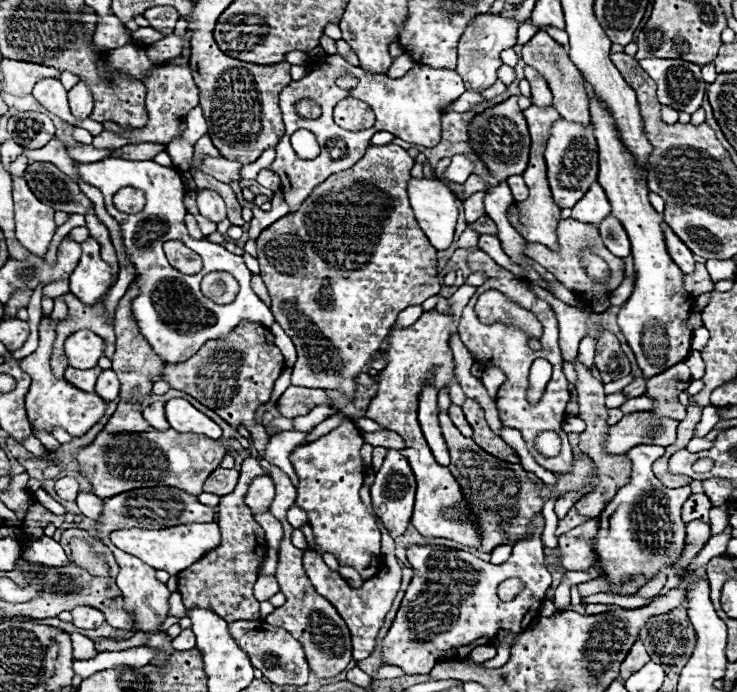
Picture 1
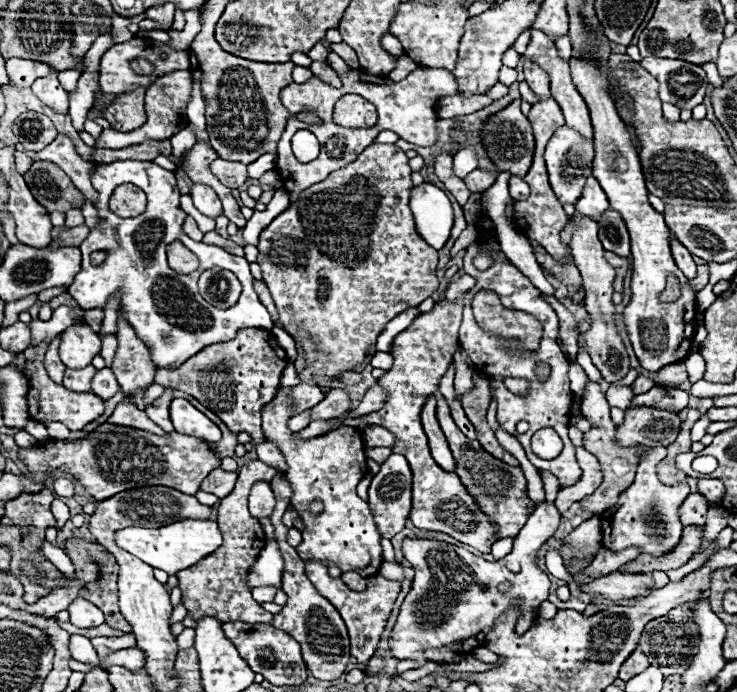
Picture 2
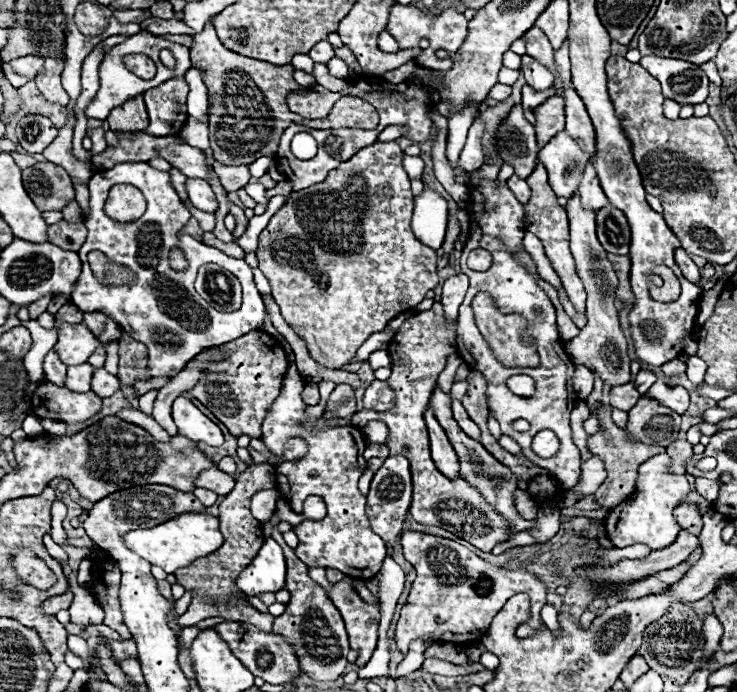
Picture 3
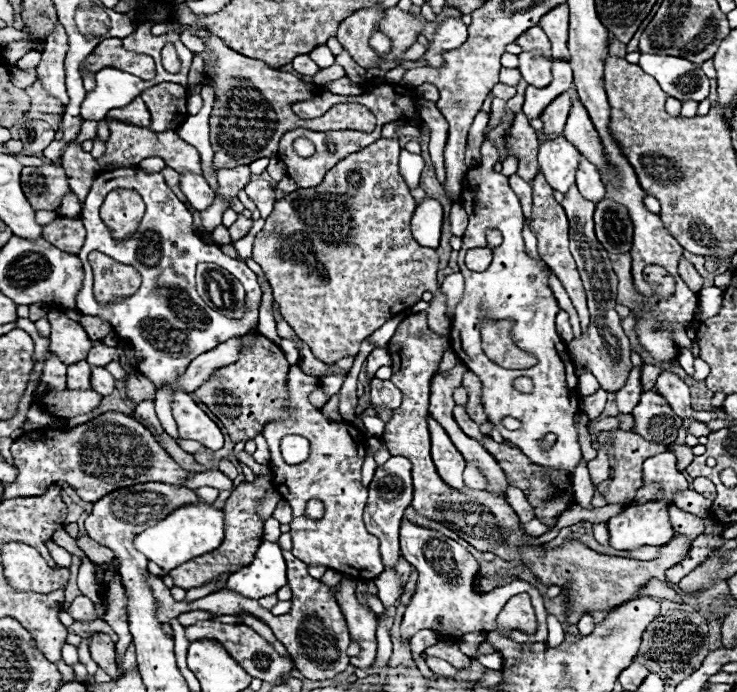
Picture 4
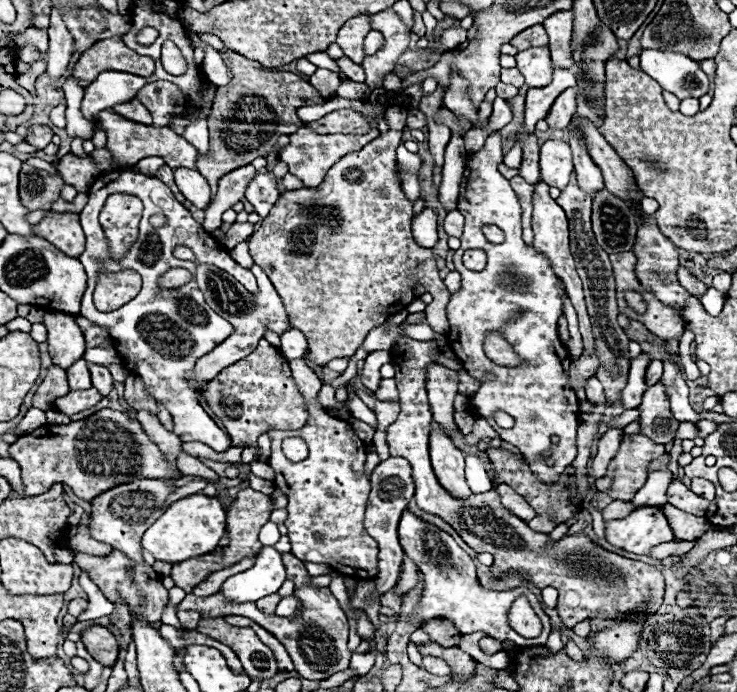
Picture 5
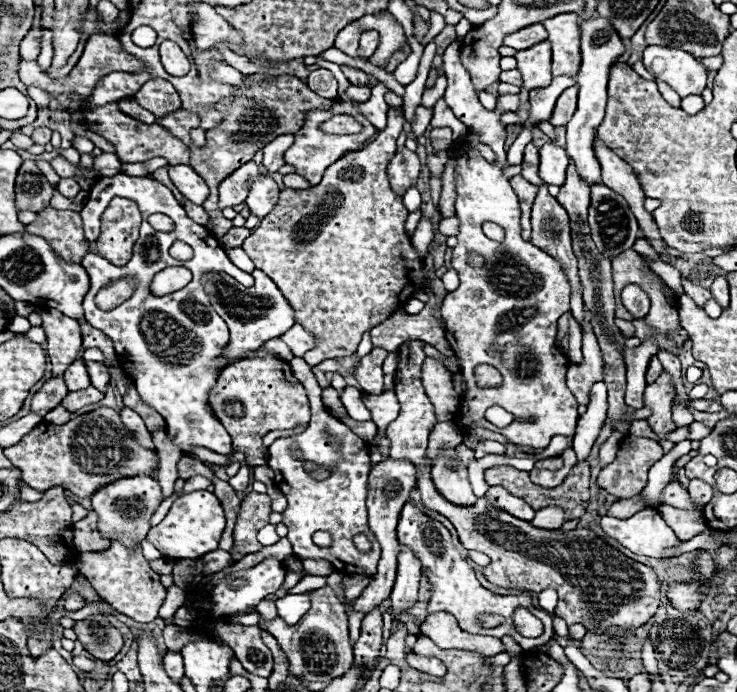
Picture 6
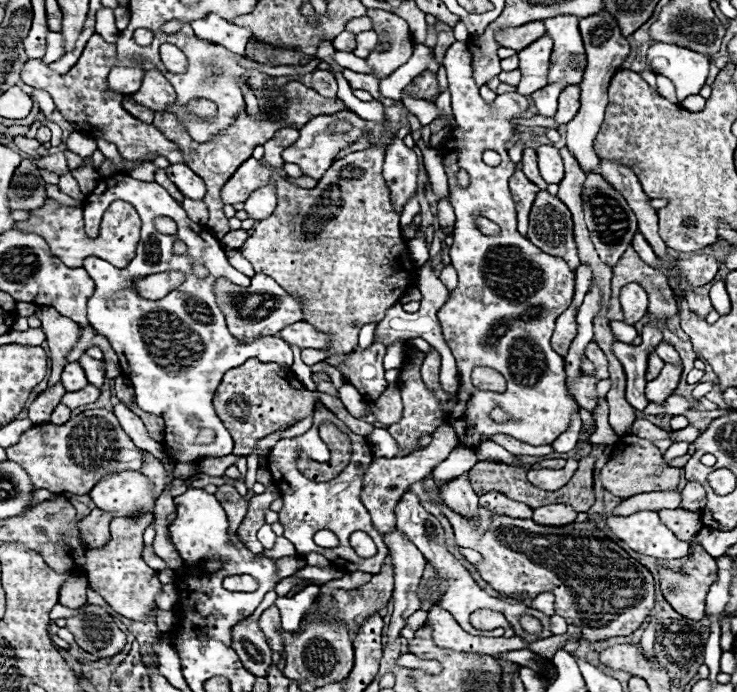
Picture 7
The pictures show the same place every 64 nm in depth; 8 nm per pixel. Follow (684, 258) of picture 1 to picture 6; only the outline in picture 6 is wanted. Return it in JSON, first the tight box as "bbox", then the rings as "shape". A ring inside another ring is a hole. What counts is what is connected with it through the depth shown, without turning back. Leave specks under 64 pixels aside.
{"bbox":[682,276,710,306],"shape":[[[682,276],[682,288],[684,288],[684,292],[686,292],[698,306],[704,306],[706,300],[710,298],[710,290],[708,290],[708,288],[702,288],[702,286],[694,284],[692,280],[688,280],[688,278],[684,278],[684,276]]]}

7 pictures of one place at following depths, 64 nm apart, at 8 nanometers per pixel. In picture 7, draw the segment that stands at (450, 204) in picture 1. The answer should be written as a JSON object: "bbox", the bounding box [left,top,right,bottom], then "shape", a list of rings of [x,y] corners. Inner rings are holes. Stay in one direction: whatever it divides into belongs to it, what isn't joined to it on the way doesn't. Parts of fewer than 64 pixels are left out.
{"bbox":[408,234,428,266],"shape":[[[418,234],[416,238],[408,240],[408,248],[412,252],[412,258],[416,262],[416,266],[422,266],[428,260],[428,246],[426,246],[426,234]]]}

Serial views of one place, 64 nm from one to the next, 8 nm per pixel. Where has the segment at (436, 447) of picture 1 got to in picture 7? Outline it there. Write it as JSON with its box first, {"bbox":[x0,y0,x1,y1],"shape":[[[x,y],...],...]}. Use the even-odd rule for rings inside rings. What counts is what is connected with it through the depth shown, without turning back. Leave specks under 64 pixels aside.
{"bbox":[440,474,478,516],"shape":[[[468,474],[452,478],[440,488],[440,498],[444,504],[454,508],[454,512],[462,516],[470,516],[478,510],[478,496],[470,486]]]}

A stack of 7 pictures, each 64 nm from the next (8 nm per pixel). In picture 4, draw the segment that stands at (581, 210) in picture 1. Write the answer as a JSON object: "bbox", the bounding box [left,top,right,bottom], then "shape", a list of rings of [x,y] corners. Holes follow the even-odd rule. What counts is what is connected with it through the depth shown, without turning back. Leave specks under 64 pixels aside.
{"bbox":[576,158,606,204],"shape":[[[586,158],[580,160],[580,168],[576,174],[576,186],[578,186],[580,194],[594,204],[598,204],[598,200],[606,198],[606,188],[600,180],[598,168],[594,164],[590,164]]]}

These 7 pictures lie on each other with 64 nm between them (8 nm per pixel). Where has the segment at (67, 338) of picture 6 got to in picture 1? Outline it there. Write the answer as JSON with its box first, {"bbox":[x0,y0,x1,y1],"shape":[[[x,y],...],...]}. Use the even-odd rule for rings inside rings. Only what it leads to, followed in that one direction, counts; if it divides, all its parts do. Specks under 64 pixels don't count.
{"bbox":[64,330,106,370],"shape":[[[78,330],[68,336],[64,348],[68,364],[78,370],[86,370],[98,364],[98,360],[104,356],[106,344],[98,334],[90,330]]]}

